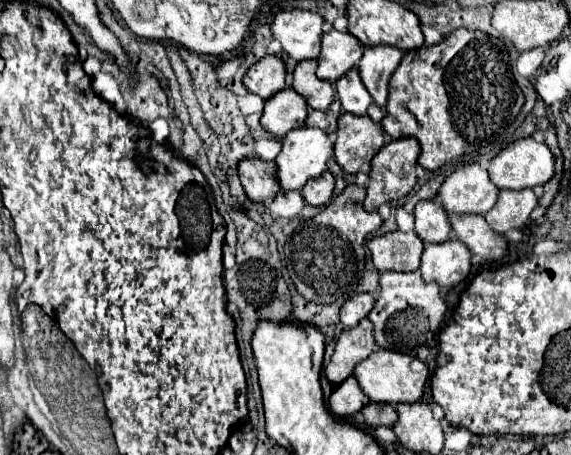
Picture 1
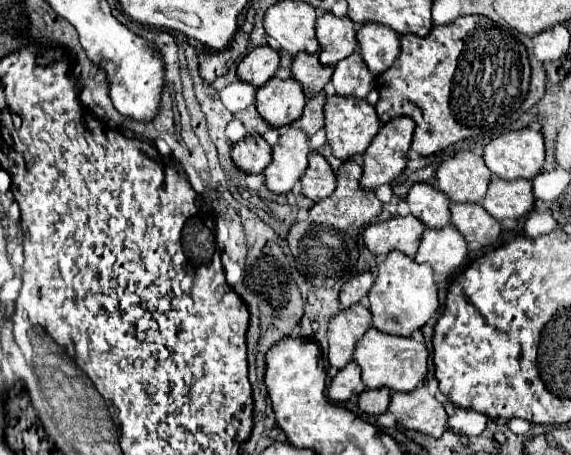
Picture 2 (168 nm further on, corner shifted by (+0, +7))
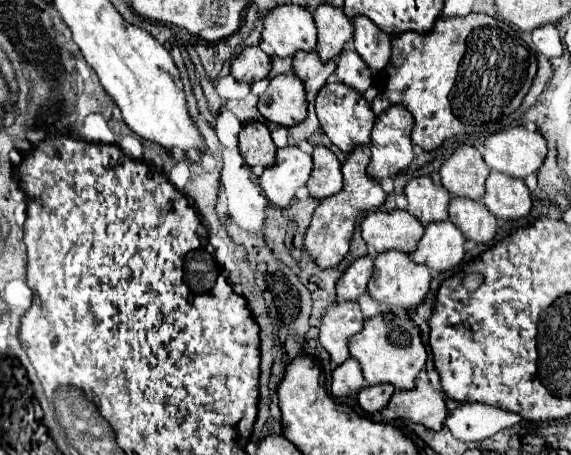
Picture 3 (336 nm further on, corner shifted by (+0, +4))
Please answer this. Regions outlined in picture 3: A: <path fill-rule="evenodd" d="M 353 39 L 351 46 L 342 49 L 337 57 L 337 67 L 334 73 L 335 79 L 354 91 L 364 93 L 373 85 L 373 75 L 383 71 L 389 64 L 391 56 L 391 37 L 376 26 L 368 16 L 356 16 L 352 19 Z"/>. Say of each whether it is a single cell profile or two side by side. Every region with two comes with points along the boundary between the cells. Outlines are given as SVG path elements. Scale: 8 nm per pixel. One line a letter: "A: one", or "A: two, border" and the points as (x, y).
A: two, border (351, 45), (362, 59), (374, 73)

